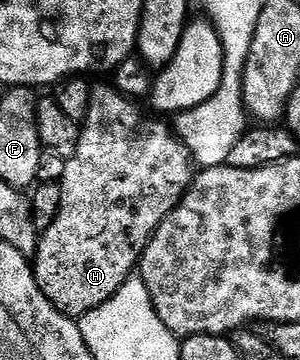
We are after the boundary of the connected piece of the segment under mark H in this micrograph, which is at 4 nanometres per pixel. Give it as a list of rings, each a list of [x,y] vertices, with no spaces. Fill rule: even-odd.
[[[95,83],[91,87],[88,114],[78,133],[78,145],[74,153],[65,161],[66,169],[62,172],[62,180],[60,179],[62,197],[60,198],[59,212],[56,214],[52,226],[46,232],[41,233],[38,252],[32,257],[34,277],[41,292],[46,295],[48,302],[52,302],[52,306],[56,306],[56,310],[60,310],[65,316],[71,318],[83,316],[88,310],[96,310],[96,306],[108,302],[108,298],[112,298],[112,294],[116,294],[116,290],[120,290],[120,286],[124,286],[124,282],[139,267],[146,243],[154,235],[155,230],[162,225],[167,214],[190,191],[190,182],[196,175],[195,165],[190,159],[190,151],[186,148],[186,143],[178,137],[177,131],[171,125],[169,128],[168,125],[161,124],[158,120],[145,120],[141,110],[134,104],[137,103],[131,97],[125,96],[123,92],[119,92],[113,83]]]

